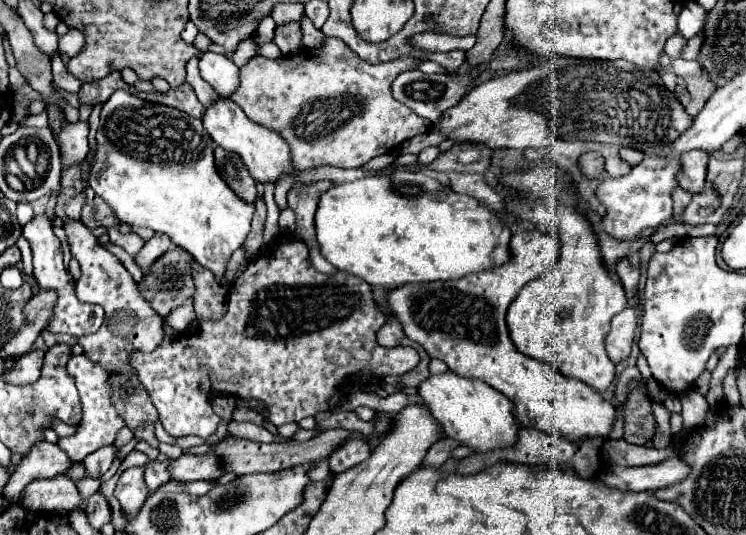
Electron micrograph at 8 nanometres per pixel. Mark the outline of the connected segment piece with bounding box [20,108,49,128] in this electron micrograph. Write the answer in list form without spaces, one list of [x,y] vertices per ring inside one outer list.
[[[46,108],[39,115],[28,116],[24,121],[20,123],[20,126],[38,127],[38,128],[48,127],[48,125],[49,121]]]

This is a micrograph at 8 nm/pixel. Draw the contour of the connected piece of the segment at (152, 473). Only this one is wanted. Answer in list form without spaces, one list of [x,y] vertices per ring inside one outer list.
[[[166,459],[164,463],[148,463],[146,465],[146,485],[148,485],[148,491],[154,493],[158,491],[162,485],[166,485],[170,481],[170,473],[168,473],[168,465],[170,465],[170,459]]]

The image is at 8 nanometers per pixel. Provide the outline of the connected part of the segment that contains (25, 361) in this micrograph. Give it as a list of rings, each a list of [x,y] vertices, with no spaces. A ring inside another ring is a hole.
[[[44,351],[24,353],[22,357],[18,357],[14,371],[10,371],[6,375],[6,379],[12,385],[28,385],[28,383],[34,383],[34,381],[40,379],[42,361],[44,361]]]

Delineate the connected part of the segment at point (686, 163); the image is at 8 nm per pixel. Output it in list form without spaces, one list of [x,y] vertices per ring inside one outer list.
[[[700,149],[682,153],[682,169],[676,175],[678,185],[690,193],[702,191],[706,179],[706,163],[708,163],[708,153]]]

